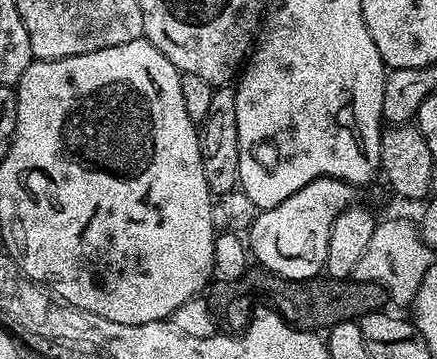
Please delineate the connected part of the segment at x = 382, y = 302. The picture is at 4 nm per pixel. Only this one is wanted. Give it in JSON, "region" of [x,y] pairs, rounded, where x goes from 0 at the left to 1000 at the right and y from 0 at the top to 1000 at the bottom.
{"region":[[[606,749],[565,752],[545,774],[542,797],[554,799],[563,822],[584,822],[590,838],[606,836],[638,877],[675,911],[693,922],[735,925],[739,916],[767,911],[771,900],[824,894],[842,872],[872,866],[886,852],[883,808],[858,788],[826,788],[808,772],[799,777],[760,777],[721,772],[716,777],[645,777],[638,766],[620,766]]]}

